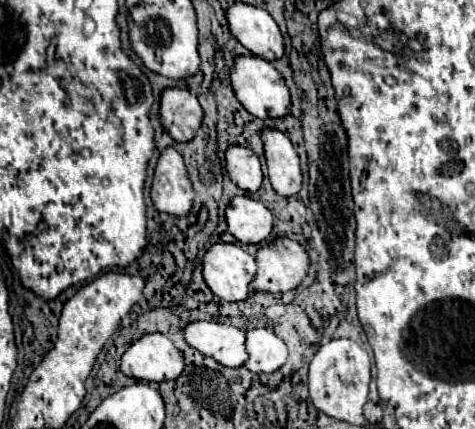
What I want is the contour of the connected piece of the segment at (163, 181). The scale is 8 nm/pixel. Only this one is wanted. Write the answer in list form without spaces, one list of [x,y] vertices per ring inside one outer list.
[[[164,148],[154,168],[150,198],[158,212],[186,216],[194,202],[194,190],[186,174],[182,156],[172,148]]]

